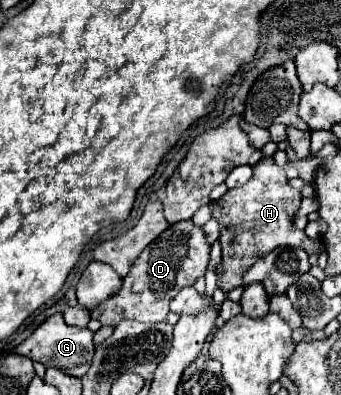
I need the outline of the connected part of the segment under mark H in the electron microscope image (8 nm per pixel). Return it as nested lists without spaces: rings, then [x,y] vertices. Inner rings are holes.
[[[262,157],[256,165],[252,165],[254,175],[248,183],[236,189],[228,189],[222,199],[212,201],[212,217],[220,223],[220,243],[222,243],[222,259],[224,259],[224,273],[218,279],[222,291],[232,291],[242,287],[242,275],[254,263],[258,255],[274,247],[302,247],[308,253],[320,253],[322,243],[312,241],[306,237],[304,231],[298,231],[294,223],[290,223],[290,215],[300,205],[300,191],[288,187],[288,179],[284,169],[272,159]]]

